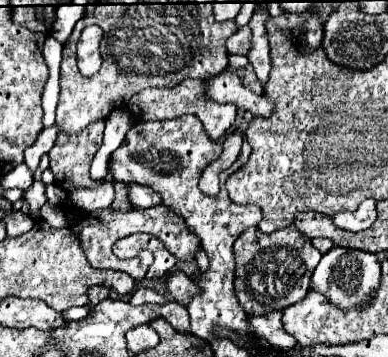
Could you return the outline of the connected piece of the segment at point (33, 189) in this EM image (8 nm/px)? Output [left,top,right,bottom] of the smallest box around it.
[23,172,47,218]

